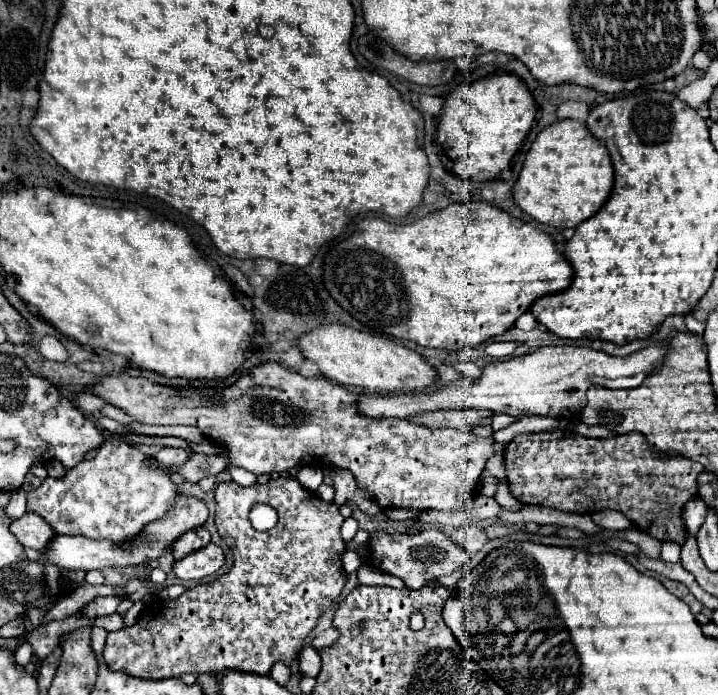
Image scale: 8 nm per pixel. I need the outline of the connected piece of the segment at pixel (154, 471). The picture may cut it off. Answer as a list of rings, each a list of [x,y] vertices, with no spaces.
[[[108,436],[94,458],[66,470],[62,478],[44,478],[36,490],[28,492],[28,510],[40,514],[56,534],[86,536],[126,546],[150,522],[164,518],[180,494],[170,480],[172,470],[150,466],[148,458],[140,448]]]

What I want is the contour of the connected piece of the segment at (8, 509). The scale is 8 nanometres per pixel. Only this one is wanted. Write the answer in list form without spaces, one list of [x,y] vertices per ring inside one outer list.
[[[19,488],[11,493],[9,503],[5,507],[5,513],[11,519],[20,518],[26,512],[26,495],[27,493]]]

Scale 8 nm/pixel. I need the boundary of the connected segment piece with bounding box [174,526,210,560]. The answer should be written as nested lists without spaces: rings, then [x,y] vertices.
[[[200,526],[198,530],[188,530],[186,534],[182,534],[182,538],[178,538],[178,542],[174,542],[174,558],[182,558],[202,546],[206,546],[210,542],[210,532]]]

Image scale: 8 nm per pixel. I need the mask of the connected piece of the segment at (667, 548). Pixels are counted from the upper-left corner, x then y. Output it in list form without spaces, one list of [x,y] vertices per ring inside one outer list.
[[[664,542],[664,546],[662,546],[662,560],[664,562],[680,562],[680,552],[682,552],[680,544]]]

